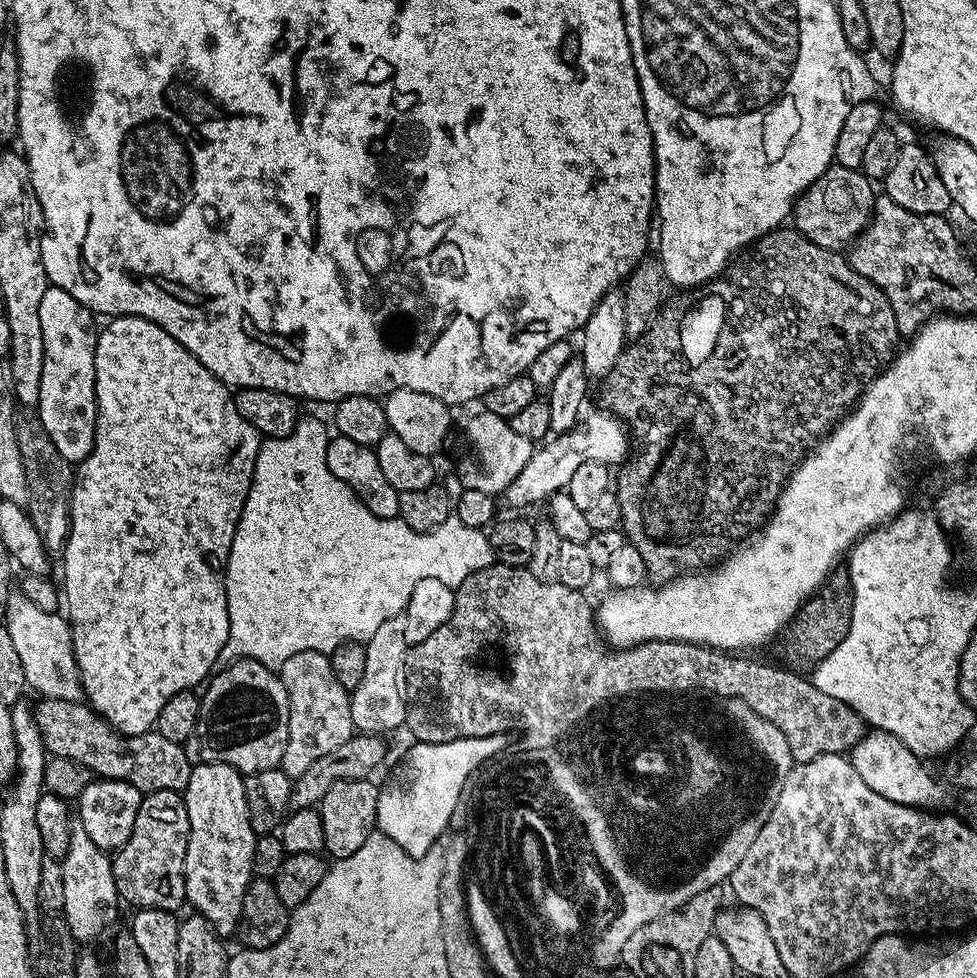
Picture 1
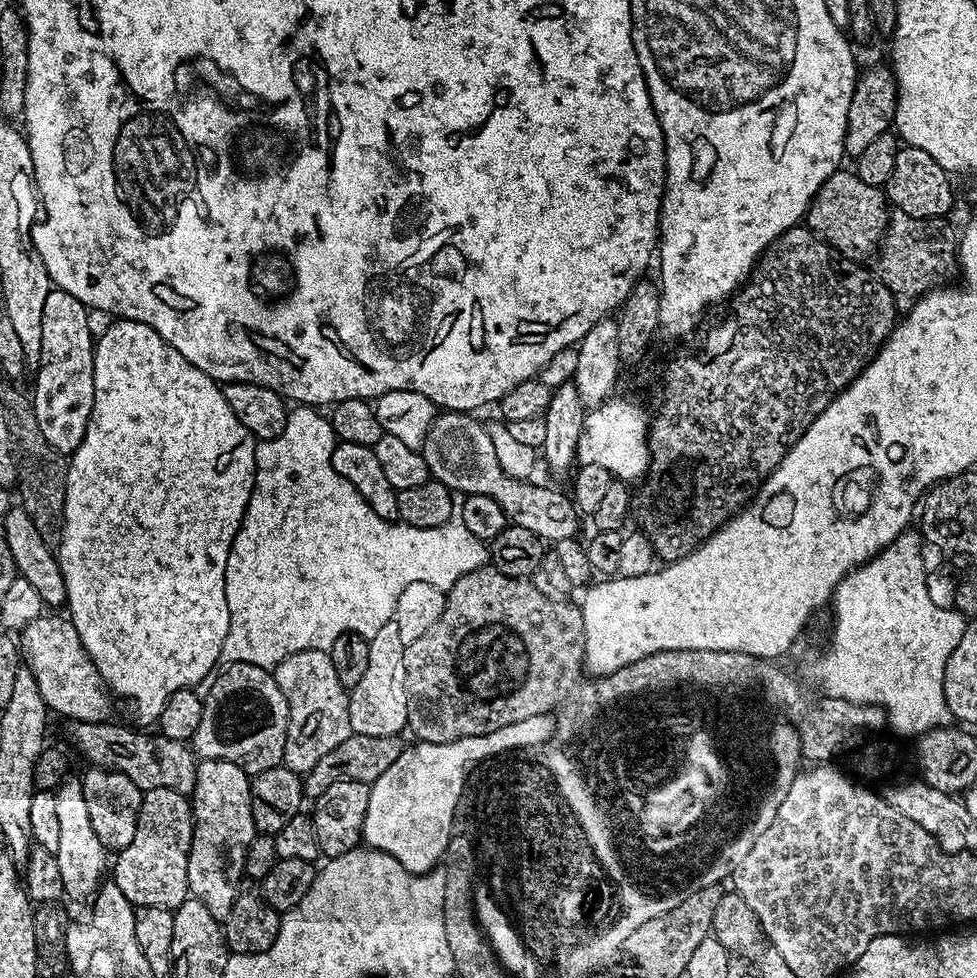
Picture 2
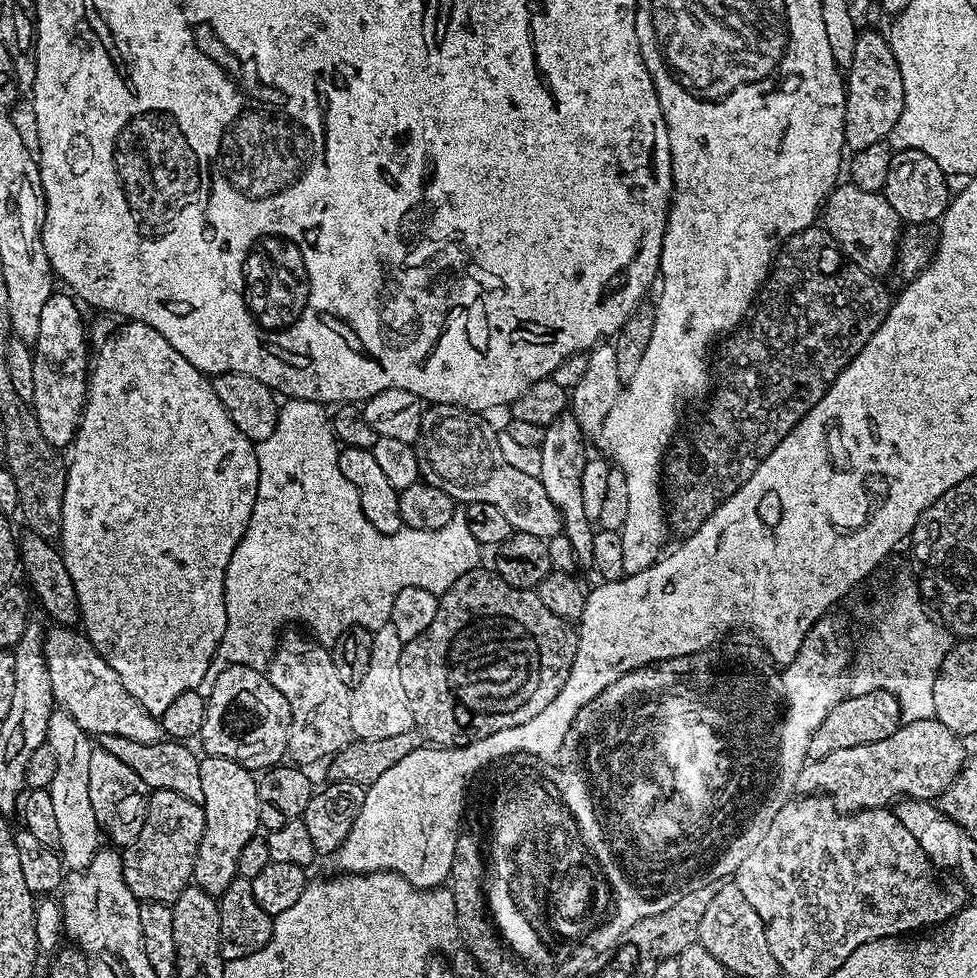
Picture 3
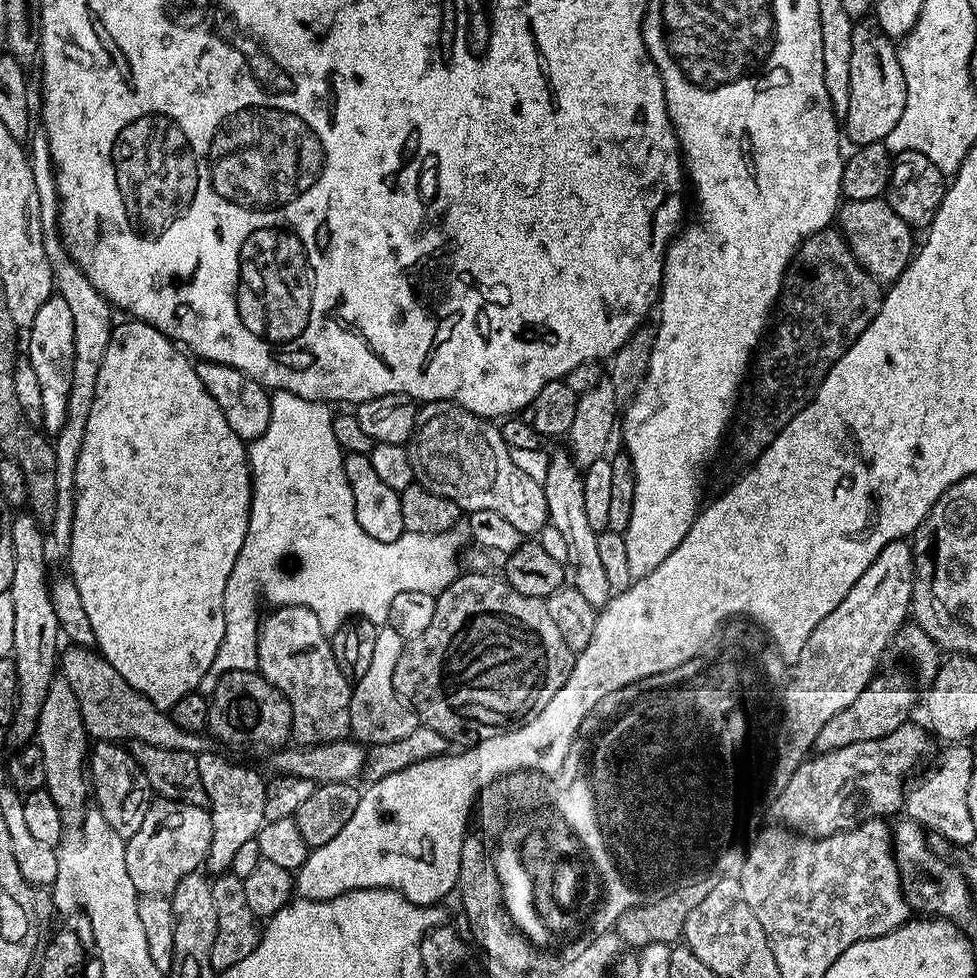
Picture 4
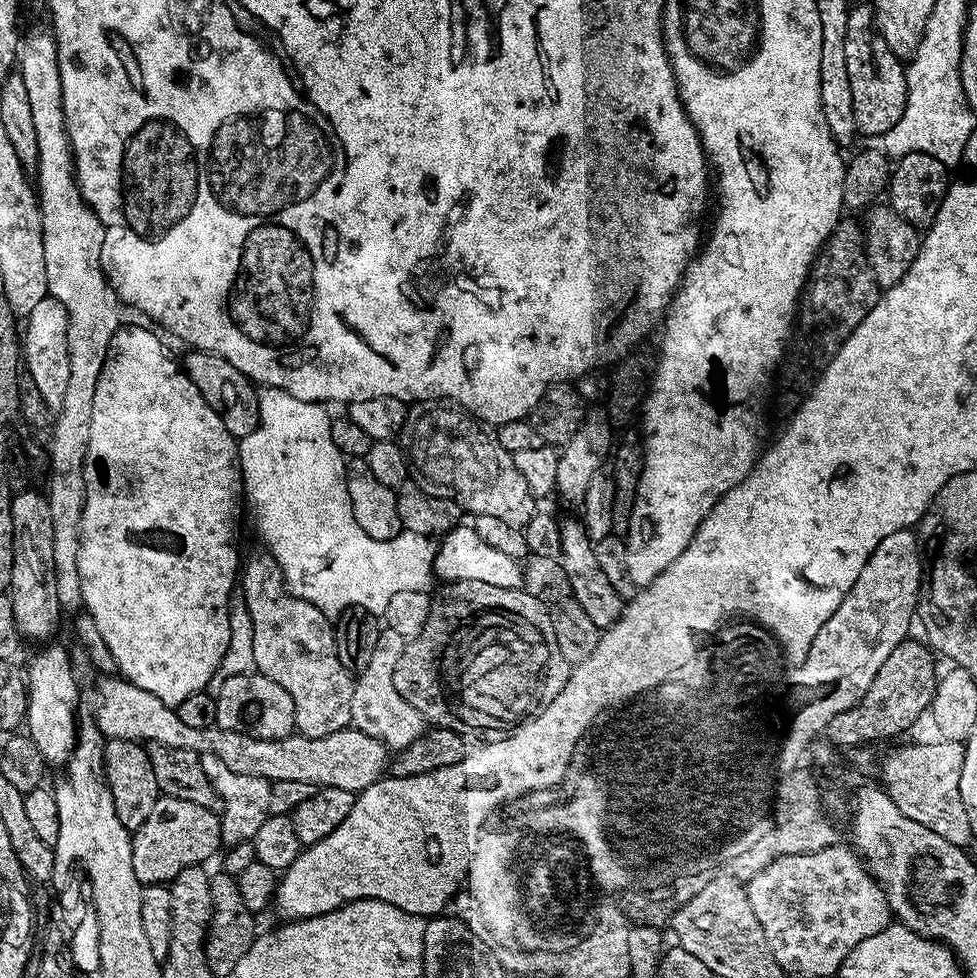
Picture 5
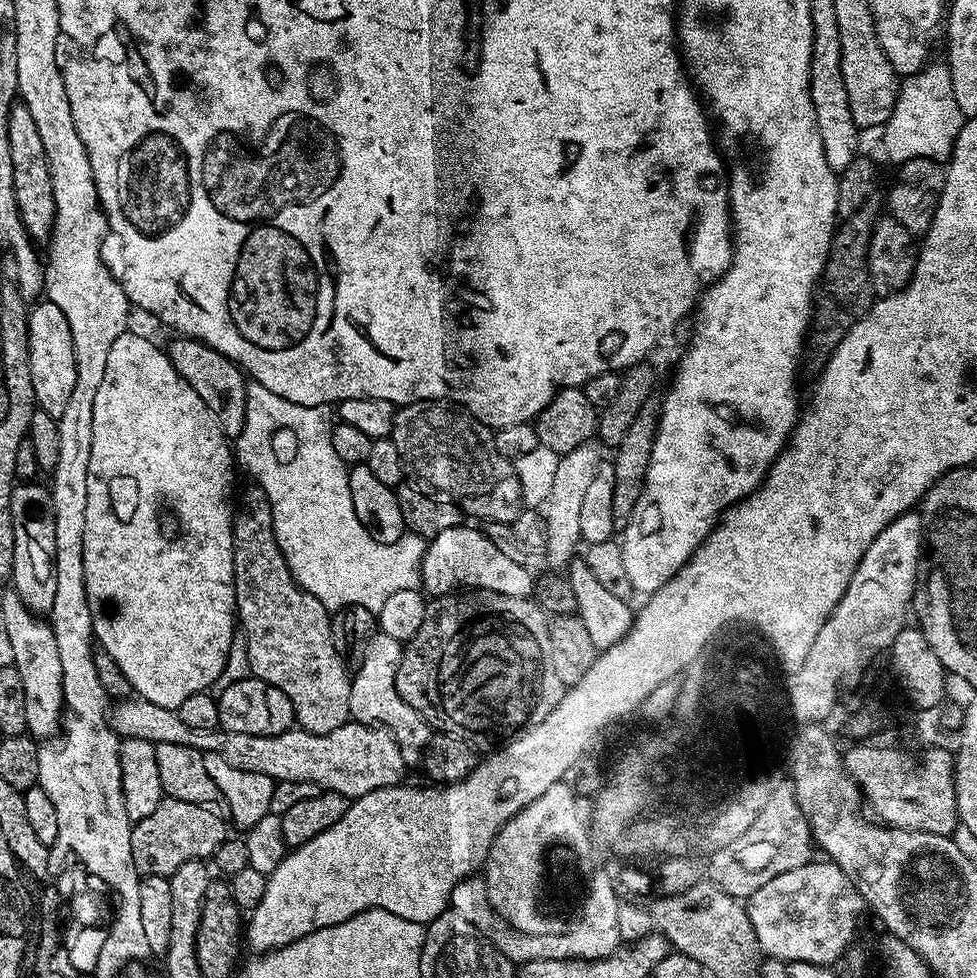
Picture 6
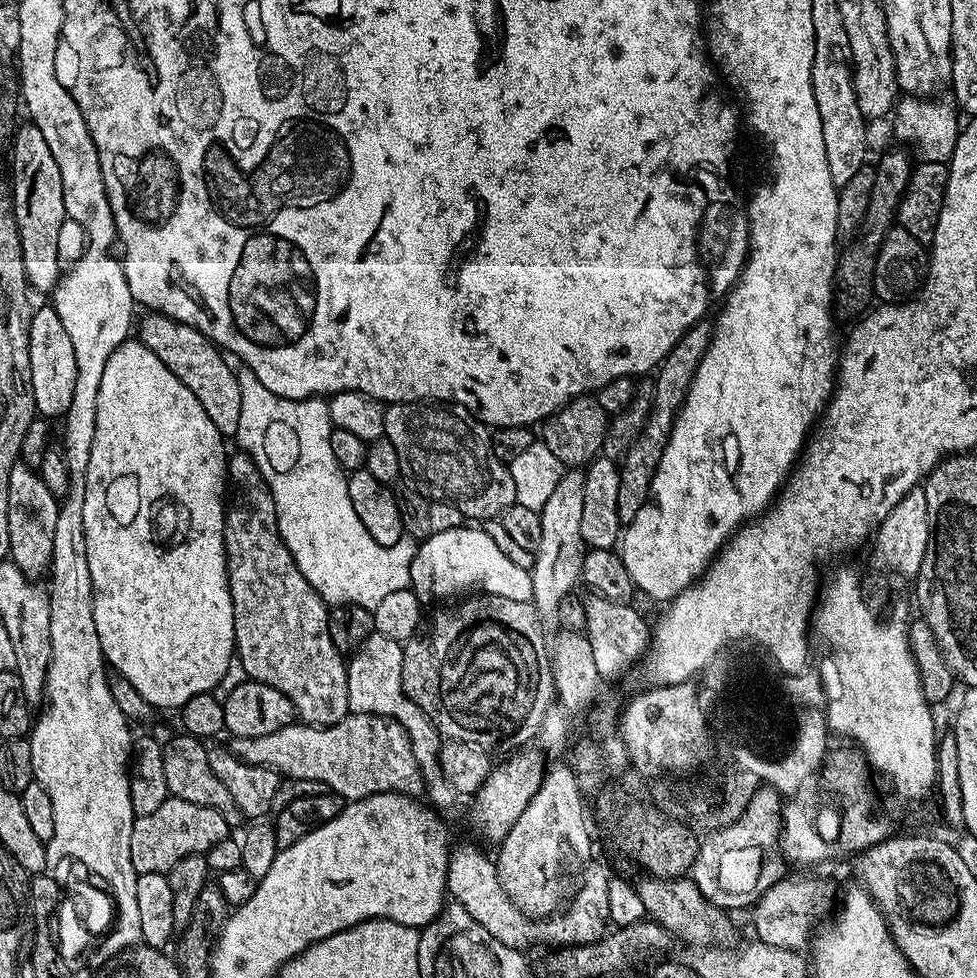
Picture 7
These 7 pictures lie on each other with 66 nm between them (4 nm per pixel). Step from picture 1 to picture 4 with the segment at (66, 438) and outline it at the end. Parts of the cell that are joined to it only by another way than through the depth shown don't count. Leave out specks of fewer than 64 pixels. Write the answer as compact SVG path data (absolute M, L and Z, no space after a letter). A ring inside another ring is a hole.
M53 294L34 317L34 322L26 330L28 336L27 358L30 365L34 366L35 376L42 390L42 428L45 433L55 434L62 430L66 422L66 408L70 402L70 384L74 382L74 314L70 314L70 306L66 304L59 294Z

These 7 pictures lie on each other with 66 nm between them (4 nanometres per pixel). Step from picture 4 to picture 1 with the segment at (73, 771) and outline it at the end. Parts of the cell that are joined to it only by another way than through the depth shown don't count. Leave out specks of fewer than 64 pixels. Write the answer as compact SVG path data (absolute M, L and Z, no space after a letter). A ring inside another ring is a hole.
M73 827L70 838L70 850L62 861L62 892L64 894L64 910L62 915L69 923L73 938L77 942L92 940L116 916L116 883L112 873L112 856L103 852L94 842L90 842L90 834L82 827Z

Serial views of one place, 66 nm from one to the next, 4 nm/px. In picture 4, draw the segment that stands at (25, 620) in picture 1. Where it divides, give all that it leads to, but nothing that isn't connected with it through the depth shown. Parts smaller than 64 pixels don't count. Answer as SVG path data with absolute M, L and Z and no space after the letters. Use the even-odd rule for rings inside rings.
M65 647L58 656L58 672L68 683L70 690L74 690L89 737L96 740L139 742L193 754L199 754L209 747L207 735L182 730L165 709L154 706L154 702L134 690L134 686L130 686L126 678L122 678L122 674L118 674L118 670L114 670L114 666L110 666L110 662L99 651Z

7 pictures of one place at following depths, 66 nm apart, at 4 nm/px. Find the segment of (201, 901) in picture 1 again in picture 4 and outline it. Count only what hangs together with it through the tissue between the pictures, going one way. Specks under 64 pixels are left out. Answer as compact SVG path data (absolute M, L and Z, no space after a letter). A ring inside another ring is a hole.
M205 750L196 756L198 774L202 774L202 786L206 786L208 795L207 807L212 814L212 837L206 868L209 873L224 874L231 869L234 853L241 848L242 842L254 840L260 833L260 827L266 823L264 819L266 780L254 769L243 768L242 765L235 764L234 761L212 751Z

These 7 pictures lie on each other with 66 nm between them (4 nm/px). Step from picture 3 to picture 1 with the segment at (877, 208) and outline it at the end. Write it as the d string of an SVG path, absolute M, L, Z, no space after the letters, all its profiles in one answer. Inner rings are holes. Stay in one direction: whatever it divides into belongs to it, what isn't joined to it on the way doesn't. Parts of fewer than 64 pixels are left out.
M833 163L801 196L796 197L791 223L797 232L818 246L833 250L847 249L872 219L877 197L872 188L873 181L859 168L843 168L842 165Z

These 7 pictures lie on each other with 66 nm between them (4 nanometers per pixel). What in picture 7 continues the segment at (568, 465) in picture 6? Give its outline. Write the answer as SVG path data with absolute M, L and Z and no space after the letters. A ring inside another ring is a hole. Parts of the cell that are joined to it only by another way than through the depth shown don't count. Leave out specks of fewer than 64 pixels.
M568 470L561 476L558 486L554 486L554 494L539 513L541 538L534 551L536 561L530 569L533 580L531 603L541 614L555 614L562 598L573 591L572 588L580 580L582 558L586 545L582 538L582 490L584 489L584 472Z

